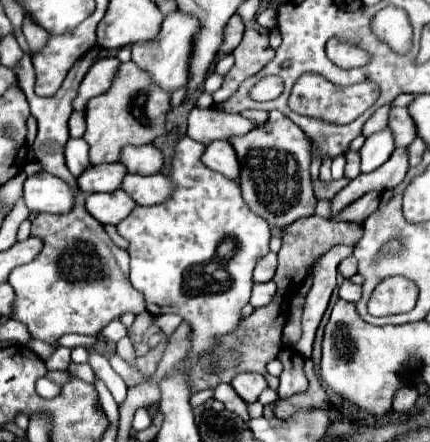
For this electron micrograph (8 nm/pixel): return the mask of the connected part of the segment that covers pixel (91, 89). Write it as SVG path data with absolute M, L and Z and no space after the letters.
M117 57L97 59L97 61L89 67L85 79L83 79L81 85L79 85L79 93L77 93L77 97L73 99L73 109L75 109L75 111L83 111L83 109L85 109L85 103L87 103L91 97L107 91L107 89L111 87L111 83L113 83L117 71L119 71L119 65L121 65L121 61L119 61Z

